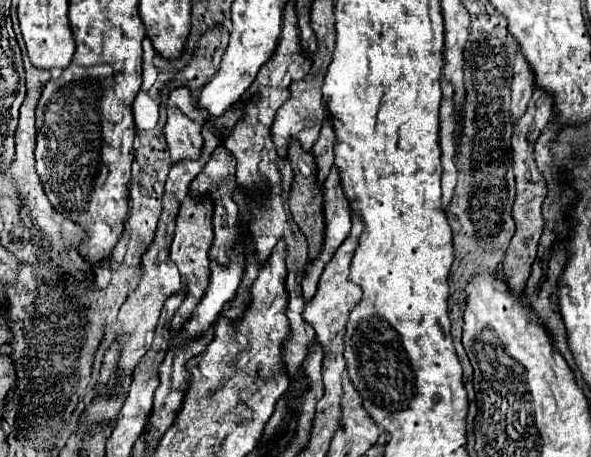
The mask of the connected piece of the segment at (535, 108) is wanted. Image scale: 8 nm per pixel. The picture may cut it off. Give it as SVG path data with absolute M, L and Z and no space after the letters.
M534 87L532 101L528 103L528 109L524 111L524 115L516 119L512 141L510 141L512 155L514 155L514 175L516 175L516 201L514 201L514 207L512 207L512 217L516 221L516 233L510 241L508 251L506 251L506 257L504 257L504 263L502 263L502 275L504 275L504 281L510 289L510 293L516 295L516 297L520 297L524 293L526 281L530 277L532 263L536 259L538 239L540 239L540 233L542 233L542 227L544 227L540 207L546 199L548 187L546 187L546 181L544 181L544 177L542 177L542 173L540 173L540 169L536 167L536 161L534 161L534 141L544 131L546 123L550 121L550 115L552 115L552 101L548 101L548 93L544 93L544 89Z

